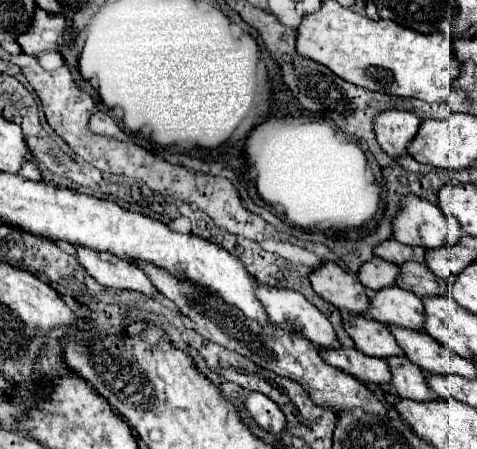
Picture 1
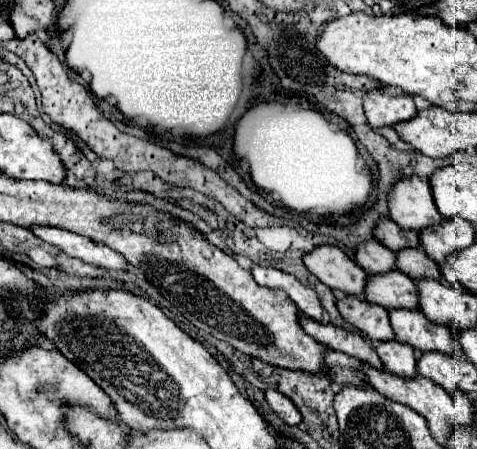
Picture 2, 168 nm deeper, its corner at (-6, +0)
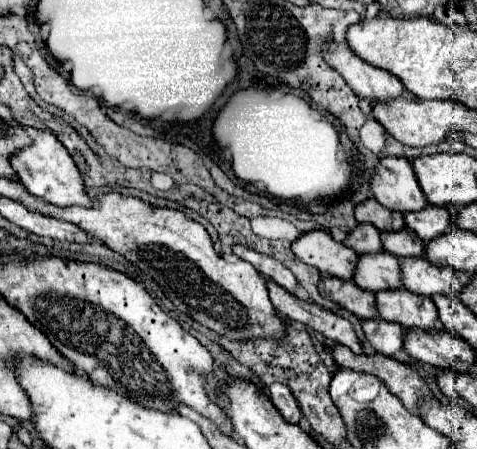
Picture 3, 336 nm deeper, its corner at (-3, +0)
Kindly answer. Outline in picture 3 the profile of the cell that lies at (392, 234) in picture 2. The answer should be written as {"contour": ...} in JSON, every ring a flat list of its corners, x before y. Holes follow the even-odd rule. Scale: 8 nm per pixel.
{"contour":[[371,198,365,204,359,204,355,208,357,222,373,224,381,232,399,232,405,228,405,218,399,212,389,212,385,206,377,204,375,198]]}

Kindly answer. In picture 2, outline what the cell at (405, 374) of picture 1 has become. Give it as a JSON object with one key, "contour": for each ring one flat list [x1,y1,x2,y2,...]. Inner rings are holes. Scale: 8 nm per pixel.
{"contour":[[384,340,384,344,376,346,376,352,388,372,402,378,414,378,418,374,414,348,408,348,408,344,400,344,398,340]]}

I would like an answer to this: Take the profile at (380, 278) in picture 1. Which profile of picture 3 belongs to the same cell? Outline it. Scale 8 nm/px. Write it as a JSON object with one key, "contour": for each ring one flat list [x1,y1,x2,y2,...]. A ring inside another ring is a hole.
{"contour":[[359,224,359,226,347,236,345,246,349,246,351,250,355,250,357,256,363,256,363,254,379,254,379,252,383,252,381,234,377,232,377,228,367,226,367,224]]}

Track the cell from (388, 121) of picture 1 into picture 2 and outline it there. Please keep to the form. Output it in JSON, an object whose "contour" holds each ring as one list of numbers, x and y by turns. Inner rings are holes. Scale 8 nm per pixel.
{"contour":[[366,90,364,92,364,112,372,128,394,126,400,120,410,120,416,116,416,106,410,94,388,94,386,90]]}

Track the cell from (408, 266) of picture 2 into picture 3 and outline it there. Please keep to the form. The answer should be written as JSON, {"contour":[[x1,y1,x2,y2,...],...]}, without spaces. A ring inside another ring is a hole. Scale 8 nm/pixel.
{"contour":[[409,228,405,232,381,234,381,242,383,242,385,252,389,252,397,258,421,258,425,252,425,244,421,240,417,240,417,236,413,236,413,232,409,232]]}

